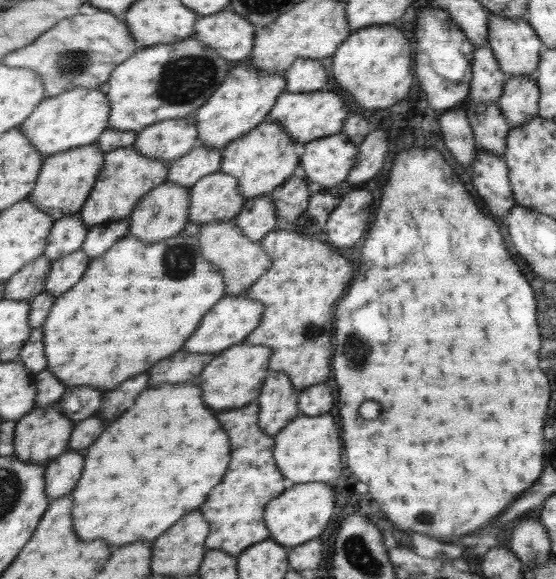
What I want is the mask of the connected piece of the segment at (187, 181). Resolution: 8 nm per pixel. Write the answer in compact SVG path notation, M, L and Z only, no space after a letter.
M197 144L186 156L167 164L167 183L190 189L203 176L220 171L221 151Z

